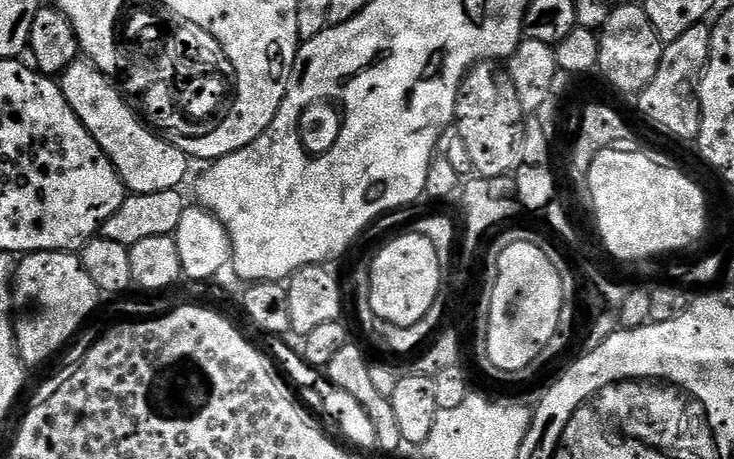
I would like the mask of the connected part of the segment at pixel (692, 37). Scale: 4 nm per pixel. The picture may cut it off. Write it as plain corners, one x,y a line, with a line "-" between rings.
707,23
695,24
686,30
686,34
681,34
679,38
674,38
674,42
664,44
664,53
660,59
658,70
654,74
652,81
646,85
644,91
639,93
640,112
656,128
661,128
664,132
669,132
676,140
695,141
700,135
702,126
702,114
700,113
700,80
704,77
704,71
708,65
708,55
710,54
710,42
712,41
712,30

